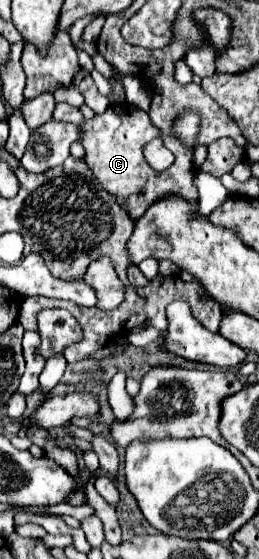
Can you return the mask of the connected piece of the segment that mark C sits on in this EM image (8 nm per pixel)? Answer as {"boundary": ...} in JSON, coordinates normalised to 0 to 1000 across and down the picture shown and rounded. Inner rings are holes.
{"boundary":[[[440,186],[402,204],[363,208],[355,215],[324,215],[317,222],[324,243],[317,261],[332,268],[332,293],[355,304],[363,318],[394,329],[417,347],[448,351],[448,361],[502,383],[502,390],[525,397],[587,365],[595,358],[625,358],[641,351],[695,351],[734,365],[764,361],[764,340],[741,326],[757,301],[741,290],[749,272],[718,265],[680,247],[633,247],[633,261],[664,268],[680,279],[672,293],[625,308],[602,308],[571,297],[556,286],[548,265],[610,240],[610,233],[587,225],[571,204],[510,186]]]}

